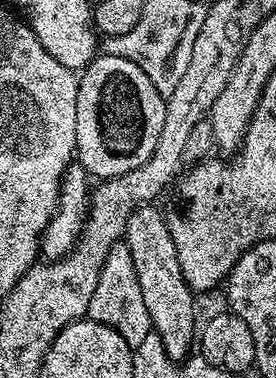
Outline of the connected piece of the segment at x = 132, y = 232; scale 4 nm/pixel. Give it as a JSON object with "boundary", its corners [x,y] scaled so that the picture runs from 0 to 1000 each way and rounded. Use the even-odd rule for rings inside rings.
{"boundary":[[[565,542],[507,545],[460,582],[453,640],[486,688],[489,730],[500,733],[504,765],[543,836],[551,881],[591,899],[591,931],[630,952],[688,944],[707,915],[707,886],[717,854],[699,854],[703,770],[670,746],[663,720],[649,709],[649,677],[634,667],[634,640],[612,611],[601,569],[565,556]]]}

